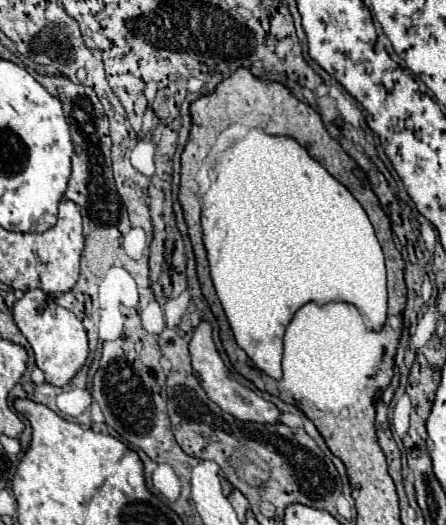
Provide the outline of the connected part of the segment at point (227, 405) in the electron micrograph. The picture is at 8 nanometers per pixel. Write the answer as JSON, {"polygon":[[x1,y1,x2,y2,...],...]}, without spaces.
{"polygon":[[204,320,194,328,194,336,192,336,192,340,190,340,190,358,192,358,194,376,198,378,200,386,206,390,208,398,210,398,212,402,216,402,224,412,236,416,238,420,246,420,246,422,274,424,274,422,278,420,280,410,278,410,272,402,260,398,260,396,258,396,256,392,252,392,250,388,246,388,246,386,242,386,242,384,238,384,236,380,230,378,230,372,228,372,228,368,224,366,224,362,222,362,222,358,220,358,216,346,214,346,214,342,212,342,212,326,210,326,208,322,204,322]]}

